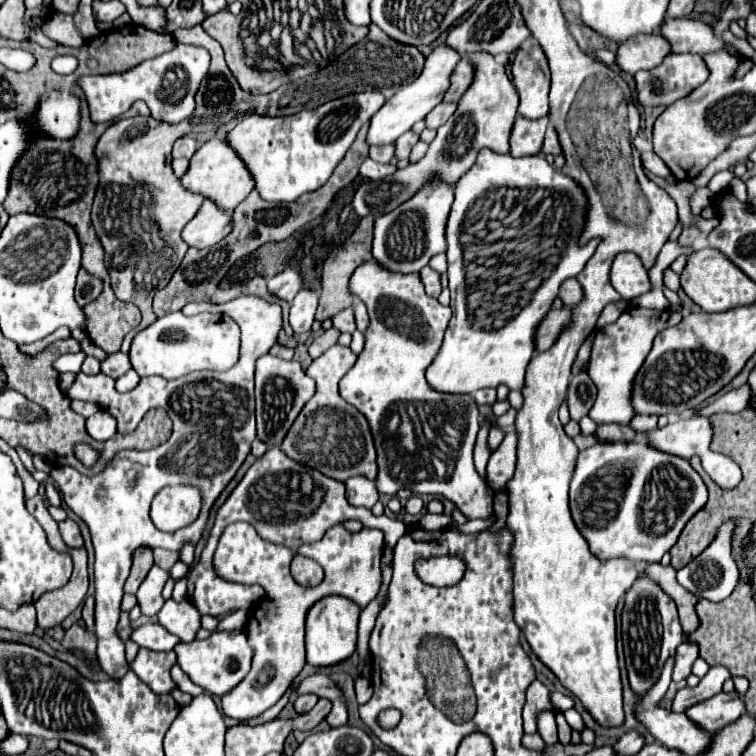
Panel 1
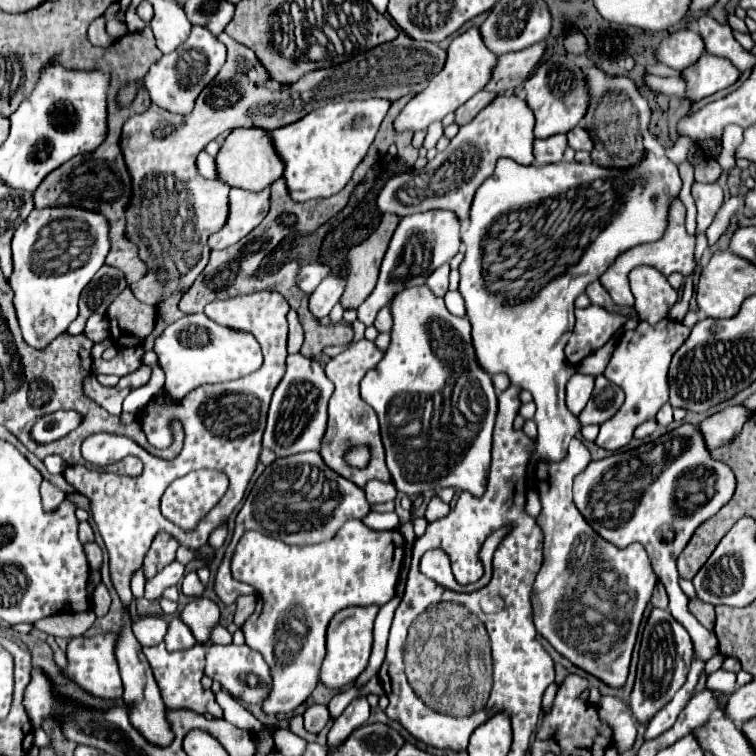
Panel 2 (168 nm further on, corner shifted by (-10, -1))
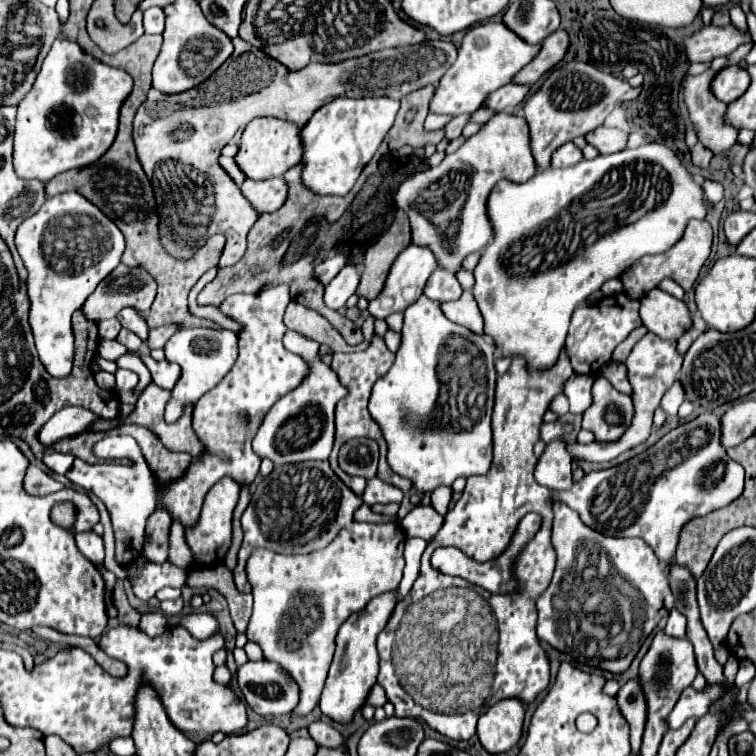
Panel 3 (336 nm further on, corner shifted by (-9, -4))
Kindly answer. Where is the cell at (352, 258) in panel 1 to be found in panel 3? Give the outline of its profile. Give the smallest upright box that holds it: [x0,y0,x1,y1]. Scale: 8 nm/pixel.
[357,209,411,301]

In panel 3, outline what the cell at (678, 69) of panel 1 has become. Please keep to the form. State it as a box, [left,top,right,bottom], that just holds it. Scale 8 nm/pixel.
[711,65,749,103]

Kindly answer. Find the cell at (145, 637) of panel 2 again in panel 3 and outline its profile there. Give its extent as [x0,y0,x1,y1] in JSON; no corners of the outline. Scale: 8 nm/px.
[139,611,169,637]

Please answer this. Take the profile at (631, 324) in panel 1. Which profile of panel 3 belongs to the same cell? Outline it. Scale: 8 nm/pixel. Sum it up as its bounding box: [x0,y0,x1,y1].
[567,333,683,463]

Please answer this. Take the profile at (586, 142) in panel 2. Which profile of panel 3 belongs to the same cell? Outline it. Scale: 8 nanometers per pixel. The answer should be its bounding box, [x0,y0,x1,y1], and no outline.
[585,127,627,155]

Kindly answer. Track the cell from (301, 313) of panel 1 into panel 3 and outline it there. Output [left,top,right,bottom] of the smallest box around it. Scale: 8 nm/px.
[323,265,359,309]

